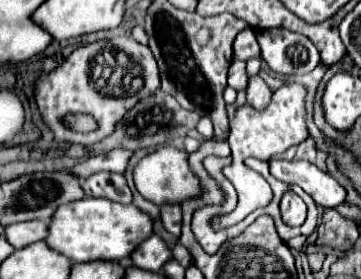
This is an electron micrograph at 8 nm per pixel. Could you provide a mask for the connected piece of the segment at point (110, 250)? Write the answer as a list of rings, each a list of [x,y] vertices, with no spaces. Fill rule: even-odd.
[[[82,198],[58,208],[48,224],[46,242],[66,254],[72,262],[122,260],[128,258],[146,238],[152,236],[152,218],[134,204],[124,206],[104,198]]]

